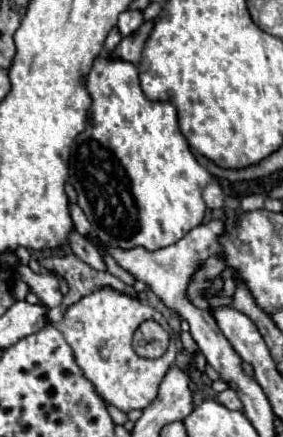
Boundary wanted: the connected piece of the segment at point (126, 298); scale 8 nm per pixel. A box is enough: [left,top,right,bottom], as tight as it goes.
[57,287,177,413]

